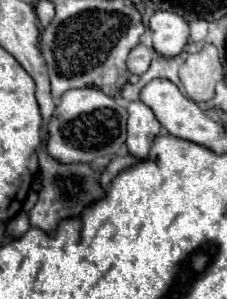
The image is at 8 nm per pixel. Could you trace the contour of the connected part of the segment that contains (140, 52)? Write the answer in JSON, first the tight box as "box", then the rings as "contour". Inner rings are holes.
{"box":[128,44,154,74],"contour":[[[138,44],[130,56],[128,56],[128,70],[134,72],[134,74],[144,74],[148,68],[150,68],[150,62],[152,62],[152,56],[154,56],[154,48],[150,46],[144,46],[144,44]]]}

